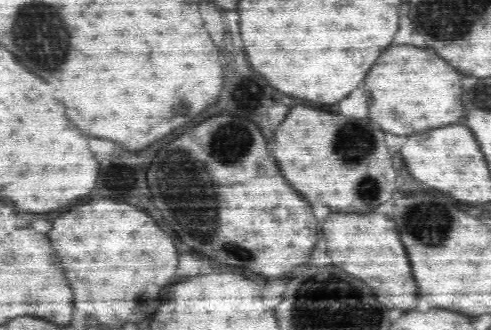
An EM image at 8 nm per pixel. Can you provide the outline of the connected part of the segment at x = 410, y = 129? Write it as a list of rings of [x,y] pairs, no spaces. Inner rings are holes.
[[[388,46],[386,52],[378,58],[378,62],[372,66],[368,78],[366,78],[366,96],[370,98],[368,114],[374,124],[378,124],[382,130],[396,134],[396,136],[410,136],[416,132],[424,132],[438,126],[450,126],[456,124],[462,118],[462,74],[452,68],[446,60],[442,60],[438,54],[416,48],[416,46]]]

